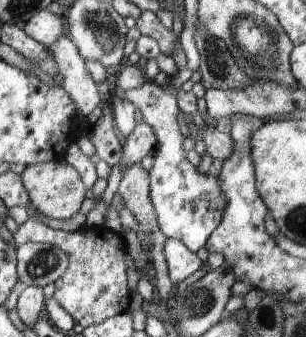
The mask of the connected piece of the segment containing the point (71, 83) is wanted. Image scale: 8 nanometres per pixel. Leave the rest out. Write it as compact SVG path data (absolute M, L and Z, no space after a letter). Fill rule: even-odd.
M65 33L61 34L54 44L48 45L47 49L54 57L63 78L63 89L76 103L76 109L79 109L87 118L101 103L101 95L85 66L86 61L81 57L78 47Z

